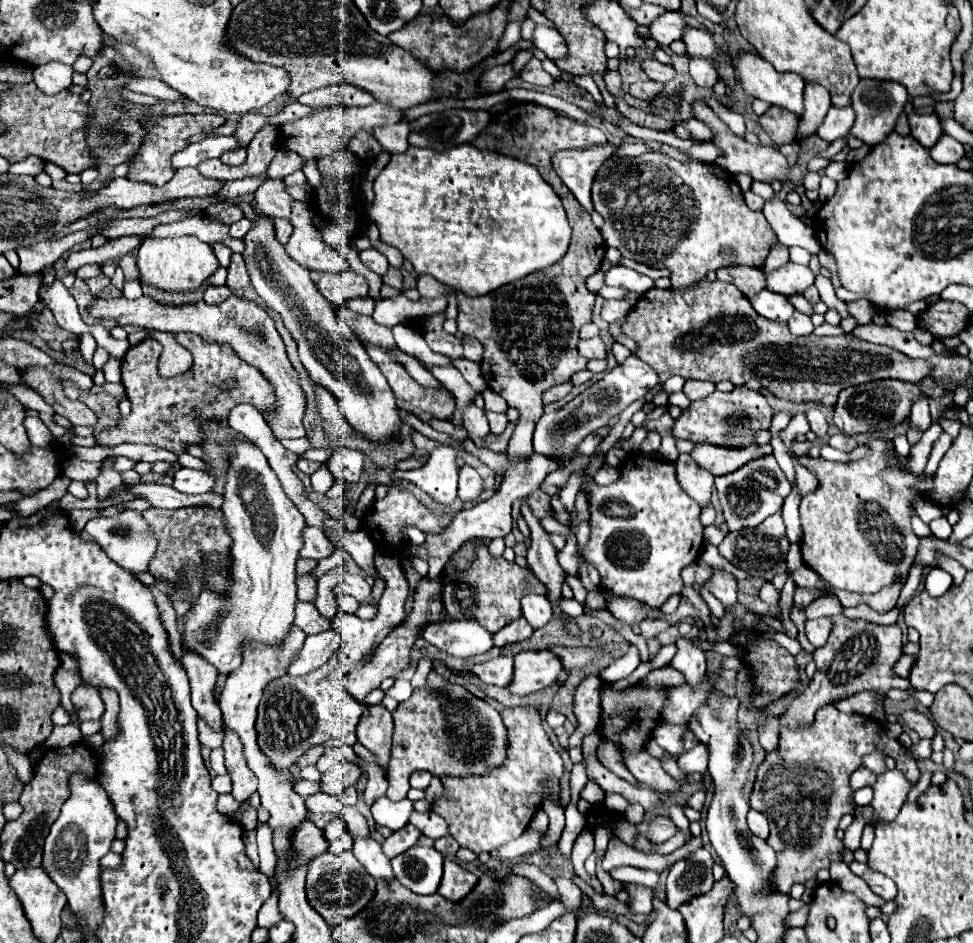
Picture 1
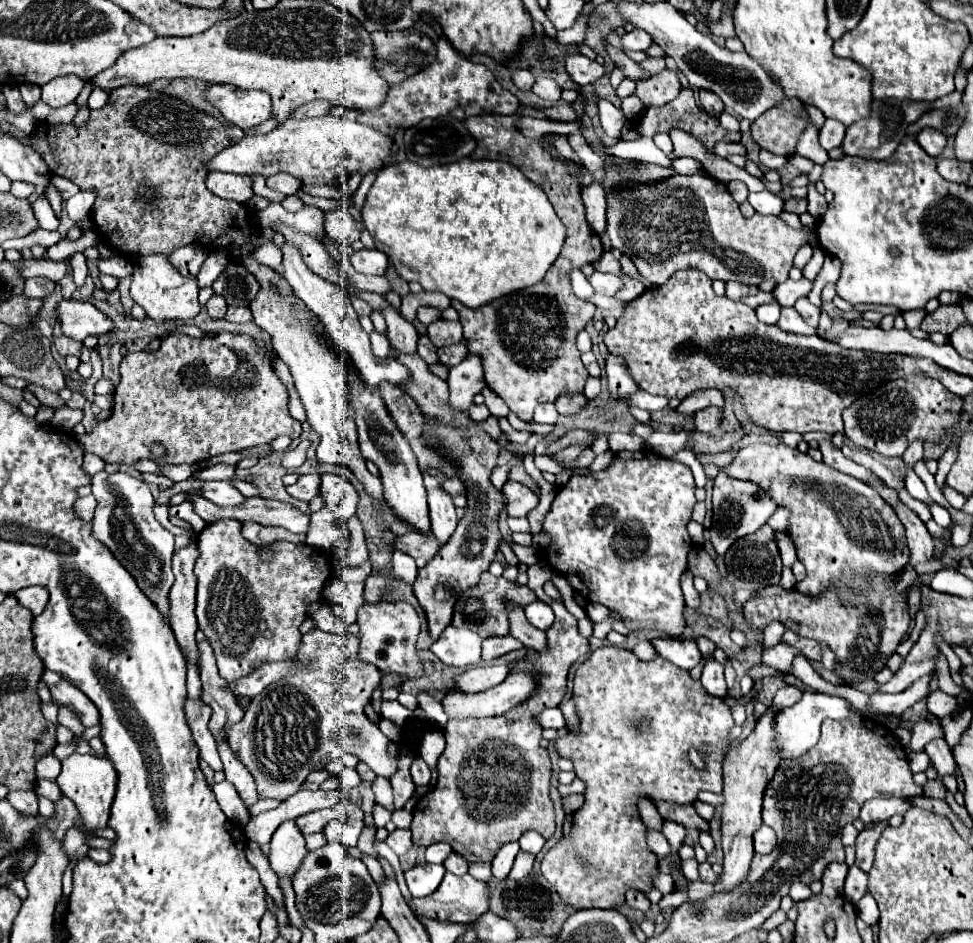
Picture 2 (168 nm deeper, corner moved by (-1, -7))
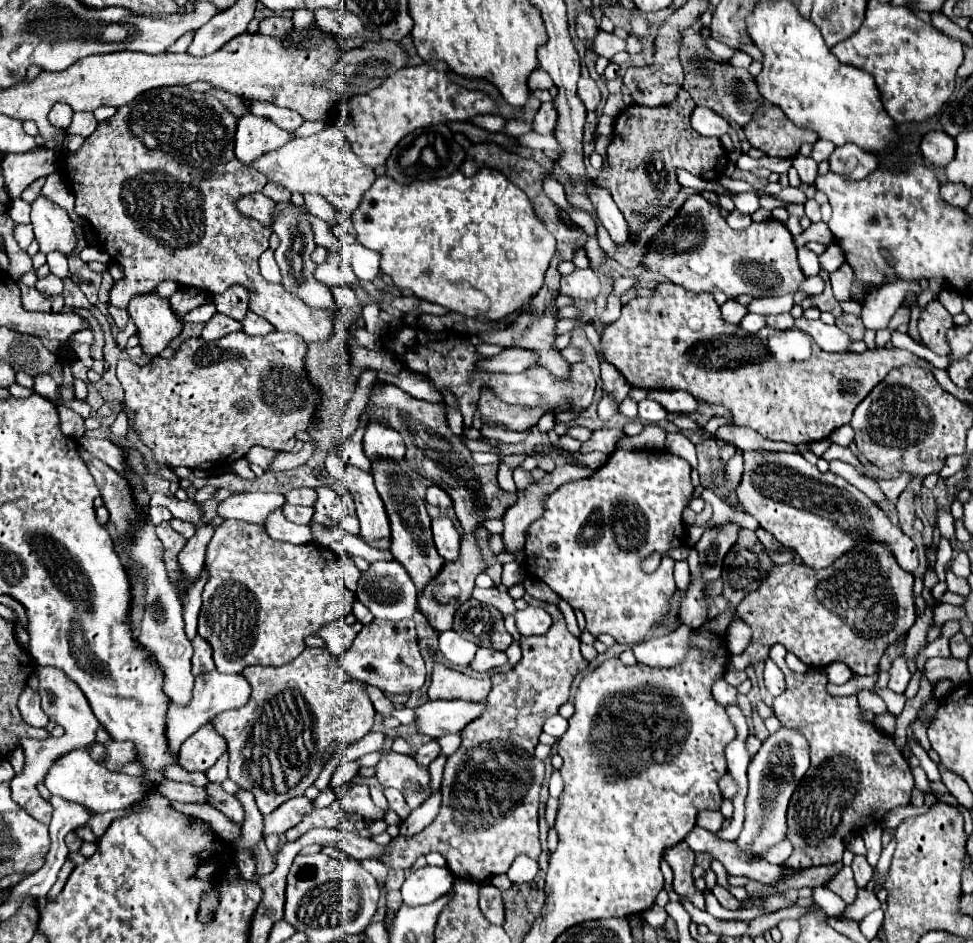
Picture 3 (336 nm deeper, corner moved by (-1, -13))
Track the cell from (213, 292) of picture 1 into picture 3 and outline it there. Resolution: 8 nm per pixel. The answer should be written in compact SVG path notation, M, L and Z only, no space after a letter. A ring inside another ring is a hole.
M215 313L211 317L211 321L207 321L201 337L207 342L215 341L215 339L221 339L221 337L233 333L233 331L239 331L239 329L241 329L241 323L239 321L235 321L231 317L225 317L221 313Z

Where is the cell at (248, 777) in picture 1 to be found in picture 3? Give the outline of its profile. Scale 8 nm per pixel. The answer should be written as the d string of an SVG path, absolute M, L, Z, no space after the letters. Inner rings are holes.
M195 637L193 639L193 675L197 677L199 673L209 673L215 669L213 657L211 657L211 645L207 641L203 641L203 637Z

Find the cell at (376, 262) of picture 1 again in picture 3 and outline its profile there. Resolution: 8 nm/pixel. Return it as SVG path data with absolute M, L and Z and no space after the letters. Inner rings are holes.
M361 243L351 245L351 267L361 281L373 281L381 273L381 255L363 247Z

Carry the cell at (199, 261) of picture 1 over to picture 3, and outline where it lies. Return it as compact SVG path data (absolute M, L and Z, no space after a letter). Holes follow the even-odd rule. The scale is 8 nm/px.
M157 293L135 295L129 301L129 315L137 325L139 341L145 353L157 355L167 343L177 337L183 329L181 319L173 311L167 297L159 297Z

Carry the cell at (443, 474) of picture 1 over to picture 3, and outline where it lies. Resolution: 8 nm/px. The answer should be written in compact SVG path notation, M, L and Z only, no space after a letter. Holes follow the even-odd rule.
M435 517L433 519L433 539L435 539L435 547L439 551L439 555L445 561L453 561L457 559L459 553L459 533L453 525L453 521L449 517Z

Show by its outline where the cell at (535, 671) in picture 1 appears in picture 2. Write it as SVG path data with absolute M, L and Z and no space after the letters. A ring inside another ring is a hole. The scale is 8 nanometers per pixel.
M513 673L509 675L501 685L491 687L489 691L481 693L459 693L449 691L443 697L443 709L449 715L449 719L469 719L469 717L497 717L525 701L533 691L535 675L525 673Z

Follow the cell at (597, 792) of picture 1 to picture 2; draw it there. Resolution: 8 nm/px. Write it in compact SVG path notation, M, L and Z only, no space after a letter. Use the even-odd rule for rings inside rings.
M572 794L563 798L563 809L566 815L572 814L582 807L584 803L583 794Z

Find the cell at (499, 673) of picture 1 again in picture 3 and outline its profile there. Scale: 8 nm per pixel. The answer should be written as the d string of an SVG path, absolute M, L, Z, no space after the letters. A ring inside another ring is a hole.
M435 665L429 685L429 699L481 701L487 699L489 691L491 691L489 677L469 677L459 671L451 671L443 665Z

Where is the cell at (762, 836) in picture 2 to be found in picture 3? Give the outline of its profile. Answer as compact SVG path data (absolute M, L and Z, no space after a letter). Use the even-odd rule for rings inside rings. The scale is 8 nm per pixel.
M785 839L785 841L781 841L781 843L773 845L773 847L769 847L769 849L763 853L763 857L765 857L769 863L781 865L781 863L791 855L791 851L793 851L793 847L791 847L791 843Z

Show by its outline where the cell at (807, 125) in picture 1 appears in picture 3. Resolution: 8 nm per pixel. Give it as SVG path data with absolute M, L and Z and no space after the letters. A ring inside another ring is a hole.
M797 155L797 157L793 157L793 167L797 169L803 183L813 183L815 181L815 177L817 177L817 161L813 157Z

